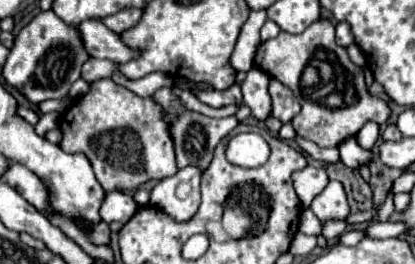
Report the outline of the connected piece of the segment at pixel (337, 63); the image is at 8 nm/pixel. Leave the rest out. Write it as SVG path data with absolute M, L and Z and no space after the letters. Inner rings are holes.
M326 19L314 21L300 35L282 31L278 37L264 41L256 51L254 63L258 69L292 89L294 97L302 105L302 111L292 119L292 125L298 135L320 147L338 147L344 139L354 137L366 121L372 119L378 125L384 125L390 117L388 105L368 93L362 69L356 67L346 49L336 43L334 25ZM306 63L310 67L310 75L308 79L302 79Z

